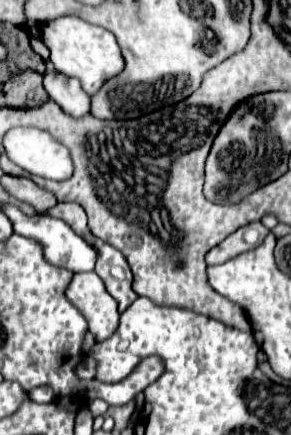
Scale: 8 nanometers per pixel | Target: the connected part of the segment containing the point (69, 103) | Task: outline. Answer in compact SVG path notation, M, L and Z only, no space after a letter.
M47 74L43 76L43 86L49 98L61 106L61 110L73 118L83 118L91 112L91 98L81 88L79 80L67 78L63 74Z

